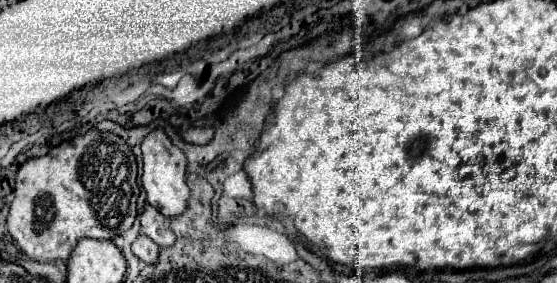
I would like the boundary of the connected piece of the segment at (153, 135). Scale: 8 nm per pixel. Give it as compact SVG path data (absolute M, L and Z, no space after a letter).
M162 128L152 130L142 142L142 156L144 156L144 172L142 172L142 186L146 190L146 200L154 208L158 208L166 218L178 216L186 210L186 200L190 190L186 186L186 156L178 150Z

